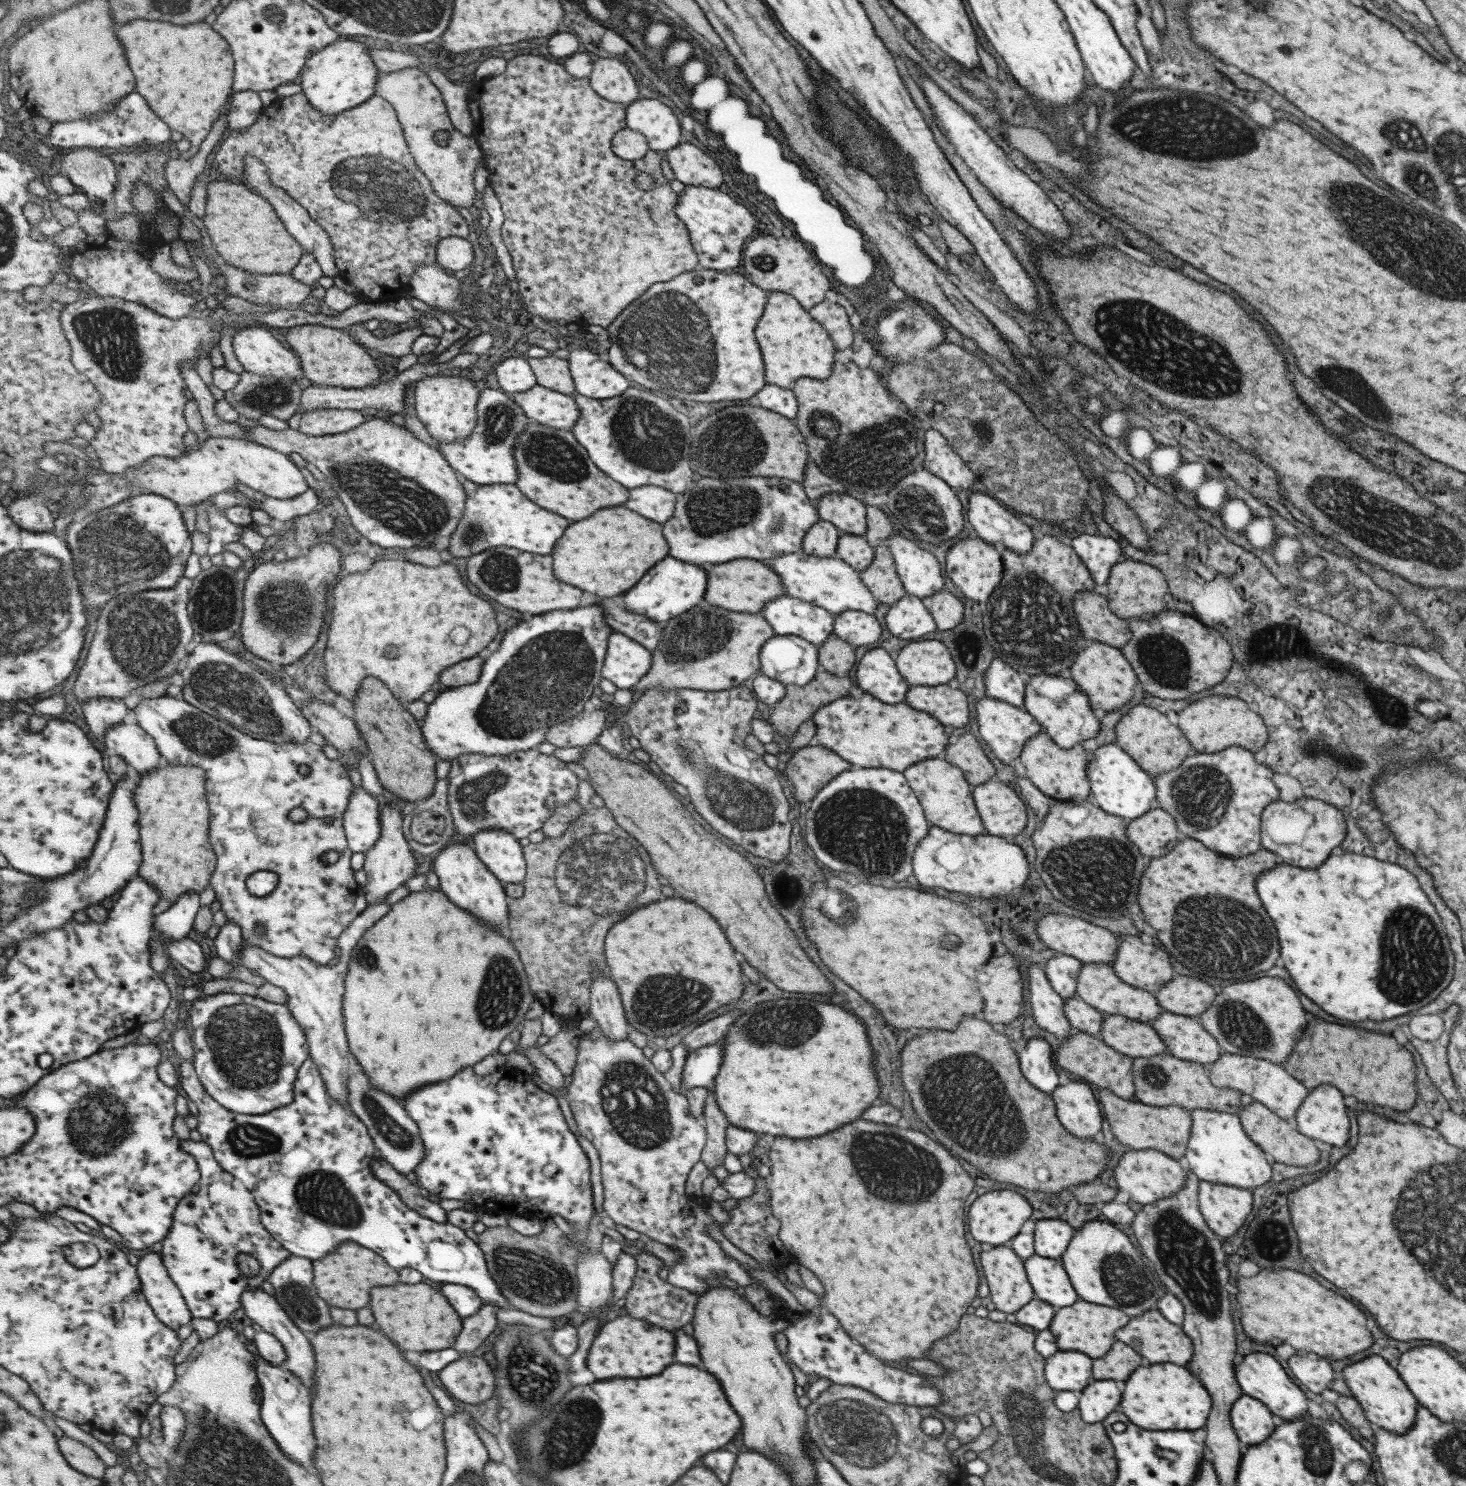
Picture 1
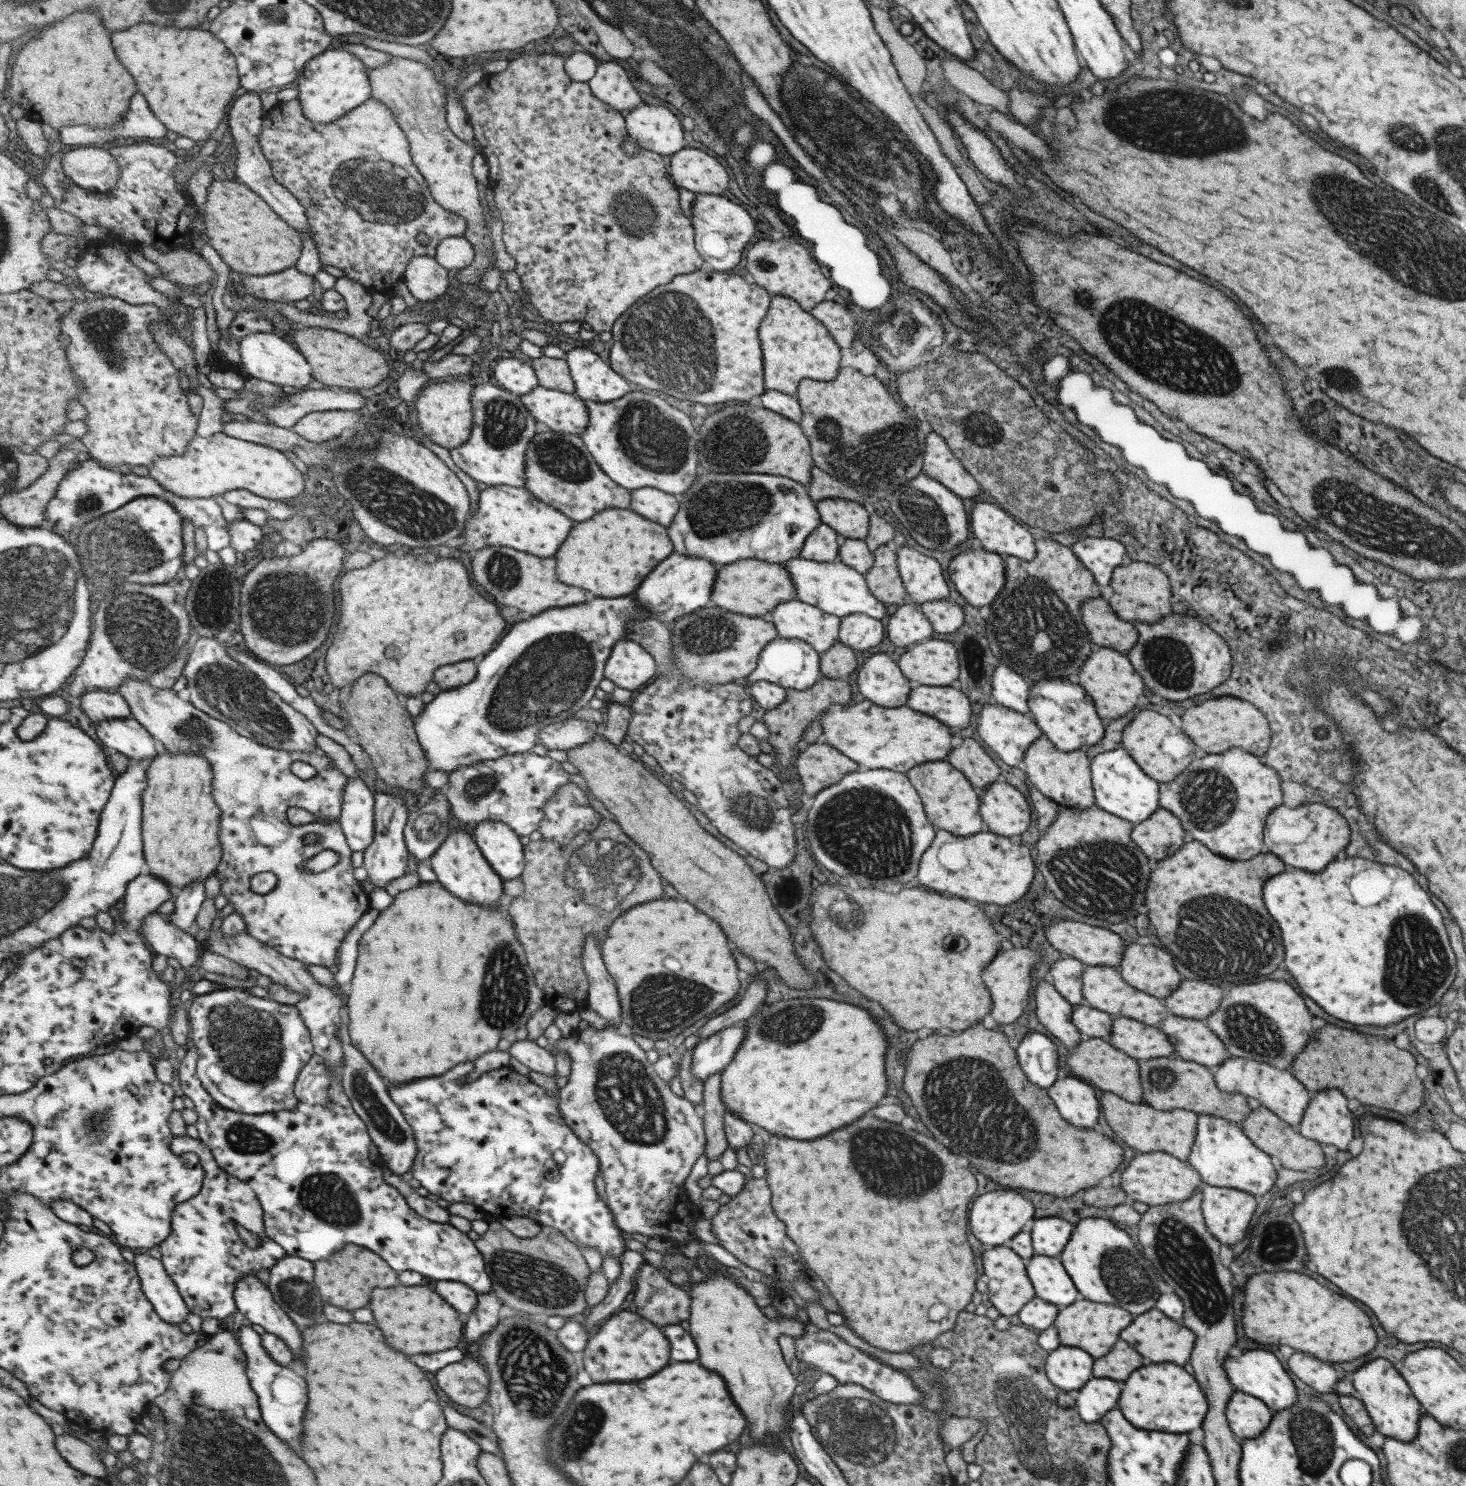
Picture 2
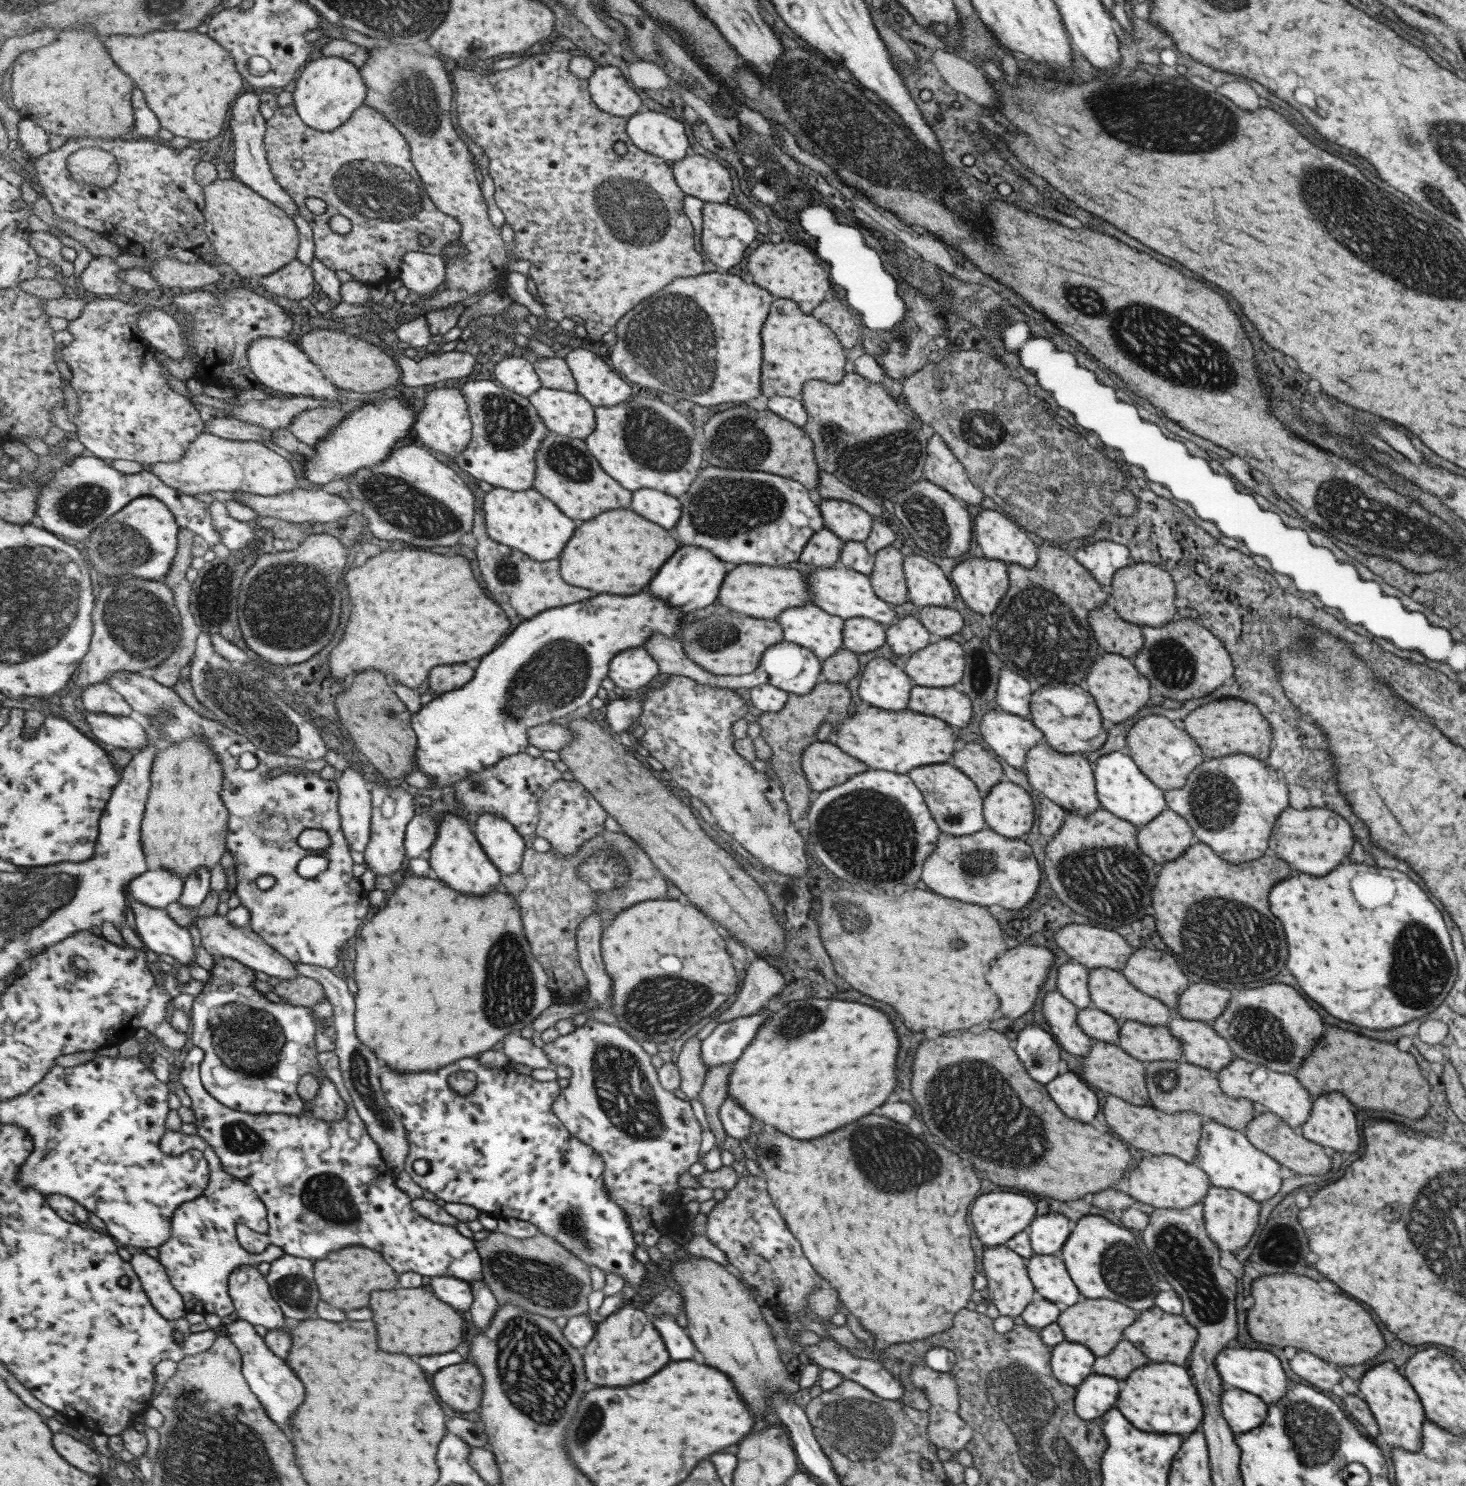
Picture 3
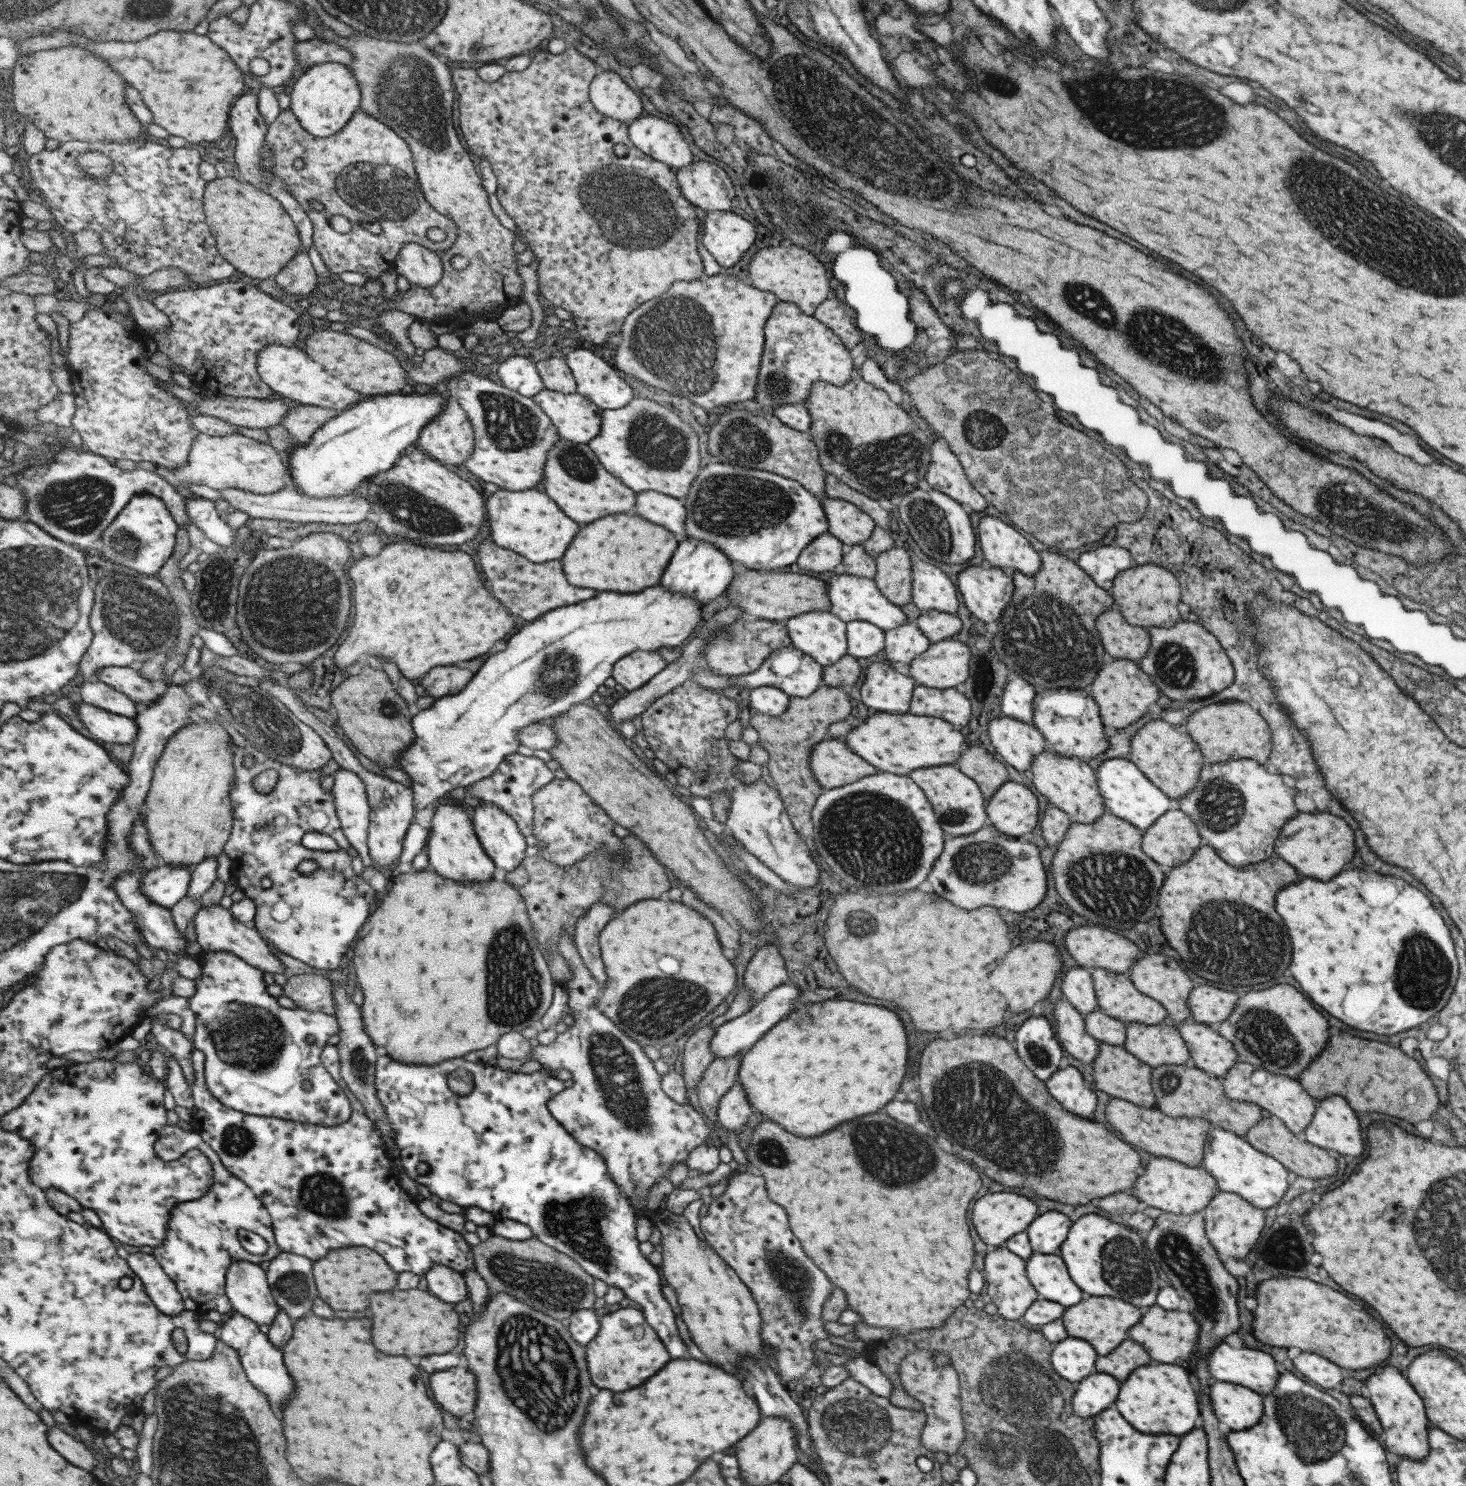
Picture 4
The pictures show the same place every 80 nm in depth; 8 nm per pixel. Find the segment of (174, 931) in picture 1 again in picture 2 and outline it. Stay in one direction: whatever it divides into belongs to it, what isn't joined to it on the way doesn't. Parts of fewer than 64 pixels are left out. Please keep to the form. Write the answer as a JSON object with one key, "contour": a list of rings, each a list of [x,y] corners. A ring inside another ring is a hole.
{"contour":[[[203,879],[187,885],[179,890],[176,898],[176,911],[169,918],[184,931],[193,926],[193,922],[202,909],[203,903],[208,899],[205,892],[205,881]]]}

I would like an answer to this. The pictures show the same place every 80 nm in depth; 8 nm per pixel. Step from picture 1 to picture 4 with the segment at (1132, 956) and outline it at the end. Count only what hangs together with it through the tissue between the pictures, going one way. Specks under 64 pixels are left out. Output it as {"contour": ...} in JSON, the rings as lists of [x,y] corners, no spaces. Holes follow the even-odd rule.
{"contour":[[[1147,954],[1147,956],[1141,956],[1141,958],[1138,956],[1130,966],[1127,975],[1133,986],[1141,994],[1156,1000],[1163,1006],[1163,1009],[1167,1011],[1169,1023],[1174,1025],[1189,1019],[1190,1012],[1187,1010],[1185,1000],[1189,997],[1189,993],[1194,987],[1194,982],[1187,978],[1189,975],[1179,968],[1179,964],[1173,958],[1167,958],[1167,956],[1161,956],[1161,954],[1153,954],[1153,956]]]}

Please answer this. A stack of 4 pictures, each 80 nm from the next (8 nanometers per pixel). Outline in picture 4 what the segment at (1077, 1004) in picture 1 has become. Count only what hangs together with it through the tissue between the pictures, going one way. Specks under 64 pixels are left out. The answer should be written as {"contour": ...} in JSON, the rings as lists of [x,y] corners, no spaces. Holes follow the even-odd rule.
{"contour":[[[1098,1009],[1082,1016],[1085,1032],[1100,1043],[1121,1046],[1125,1040],[1125,1024]]]}

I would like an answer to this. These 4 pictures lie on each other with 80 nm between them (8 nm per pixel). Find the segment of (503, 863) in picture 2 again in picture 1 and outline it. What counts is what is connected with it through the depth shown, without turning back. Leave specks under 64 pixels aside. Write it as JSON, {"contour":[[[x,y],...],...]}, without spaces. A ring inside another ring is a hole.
{"contour":[[[483,829],[473,836],[479,858],[495,873],[503,886],[523,883],[528,873],[524,846],[508,830]]]}

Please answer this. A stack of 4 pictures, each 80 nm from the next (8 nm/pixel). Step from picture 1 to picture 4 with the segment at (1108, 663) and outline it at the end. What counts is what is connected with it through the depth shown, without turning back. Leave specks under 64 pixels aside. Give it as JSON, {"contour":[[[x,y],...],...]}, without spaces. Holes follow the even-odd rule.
{"contour":[[[1114,659],[1111,664],[1103,664],[1099,669],[1099,676],[1095,675],[1091,688],[1088,687],[1087,690],[1091,692],[1098,706],[1102,726],[1115,729],[1126,728],[1139,720],[1157,700],[1157,687],[1153,686],[1149,676],[1137,667],[1137,663],[1121,659]]]}

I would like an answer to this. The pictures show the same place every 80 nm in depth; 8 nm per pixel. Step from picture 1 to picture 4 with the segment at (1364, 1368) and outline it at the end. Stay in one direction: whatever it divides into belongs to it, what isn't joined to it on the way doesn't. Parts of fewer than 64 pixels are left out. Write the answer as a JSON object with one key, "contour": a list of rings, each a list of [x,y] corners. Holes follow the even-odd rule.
{"contour":[[[1385,1366],[1379,1374],[1371,1374],[1363,1383],[1367,1388],[1367,1398],[1371,1401],[1374,1413],[1377,1415],[1381,1425],[1381,1432],[1385,1436],[1382,1446],[1389,1452],[1404,1456],[1409,1460],[1421,1460],[1429,1450],[1428,1418],[1424,1411],[1421,1398],[1413,1392],[1409,1382],[1391,1366]]]}

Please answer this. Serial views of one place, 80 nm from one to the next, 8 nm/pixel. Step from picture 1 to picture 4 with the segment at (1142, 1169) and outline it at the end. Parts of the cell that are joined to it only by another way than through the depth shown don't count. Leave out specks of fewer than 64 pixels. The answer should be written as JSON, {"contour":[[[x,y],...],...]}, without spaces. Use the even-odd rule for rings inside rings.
{"contour":[[[1151,1157],[1139,1178],[1135,1180],[1133,1192],[1139,1201],[1145,1202],[1151,1208],[1159,1208],[1162,1212],[1177,1215],[1189,1215],[1200,1212],[1212,1200],[1218,1191],[1215,1179],[1205,1172],[1201,1166],[1185,1166],[1176,1160],[1163,1157]]]}

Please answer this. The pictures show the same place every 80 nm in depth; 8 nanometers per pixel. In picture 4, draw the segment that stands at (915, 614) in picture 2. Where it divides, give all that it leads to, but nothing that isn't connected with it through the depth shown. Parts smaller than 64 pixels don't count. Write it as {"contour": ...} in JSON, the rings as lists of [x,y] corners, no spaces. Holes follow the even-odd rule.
{"contour":[[[905,622],[897,628],[884,631],[885,659],[889,663],[909,665],[911,660],[927,650],[930,642],[916,627],[915,623]]]}

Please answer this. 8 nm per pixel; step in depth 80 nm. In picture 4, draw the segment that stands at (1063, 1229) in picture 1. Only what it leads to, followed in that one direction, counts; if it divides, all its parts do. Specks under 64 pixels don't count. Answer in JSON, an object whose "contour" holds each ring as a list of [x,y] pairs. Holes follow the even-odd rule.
{"contour":[[[1045,1212],[1034,1218],[1024,1230],[1033,1253],[1057,1254],[1072,1220],[1061,1212]]]}

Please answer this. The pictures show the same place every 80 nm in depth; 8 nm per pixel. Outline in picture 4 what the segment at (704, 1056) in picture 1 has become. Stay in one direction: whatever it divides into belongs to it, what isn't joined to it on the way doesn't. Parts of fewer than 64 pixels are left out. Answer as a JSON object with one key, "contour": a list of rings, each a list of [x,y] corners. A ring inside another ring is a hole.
{"contour":[[[782,984],[773,987],[747,1013],[721,1024],[715,1030],[715,1035],[710,1040],[710,1049],[712,1050],[713,1058],[731,1058],[731,1056],[735,1056],[735,1053],[744,1052],[749,1049],[775,1023],[789,1015],[789,1012],[793,1010],[793,1004],[797,1004],[797,997],[799,997],[799,989],[791,984]]]}

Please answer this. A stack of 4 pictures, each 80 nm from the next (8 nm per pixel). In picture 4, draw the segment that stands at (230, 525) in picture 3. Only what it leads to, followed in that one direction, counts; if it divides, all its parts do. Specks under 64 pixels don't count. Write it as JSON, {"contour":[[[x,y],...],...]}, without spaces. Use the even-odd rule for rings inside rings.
{"contour":[[[203,497],[186,498],[186,511],[208,540],[225,547],[235,544],[236,531],[227,524],[225,512],[217,510],[215,501]]]}

